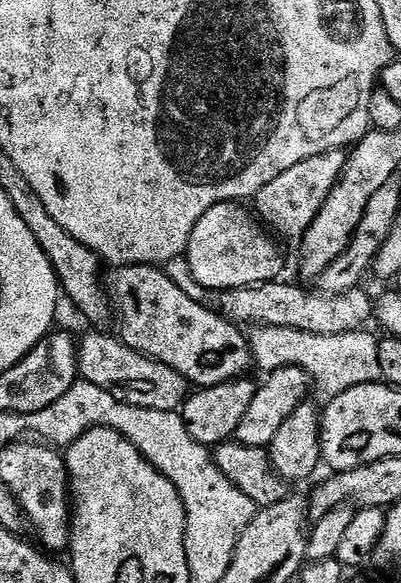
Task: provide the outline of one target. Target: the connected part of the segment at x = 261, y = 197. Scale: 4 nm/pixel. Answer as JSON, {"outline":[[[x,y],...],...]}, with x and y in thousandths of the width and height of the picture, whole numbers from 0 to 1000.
{"outline":[[[858,256],[803,259],[803,266],[773,266],[773,273],[753,273],[753,280],[703,293],[693,307],[663,314],[663,321],[653,321],[653,328],[638,331],[636,370],[691,408],[758,407],[763,396],[773,396],[773,383],[793,376],[793,362],[803,362],[803,348],[813,348],[813,334],[823,334],[833,314],[843,314],[843,300],[853,300],[853,286],[863,286],[865,278],[868,262]]]}

